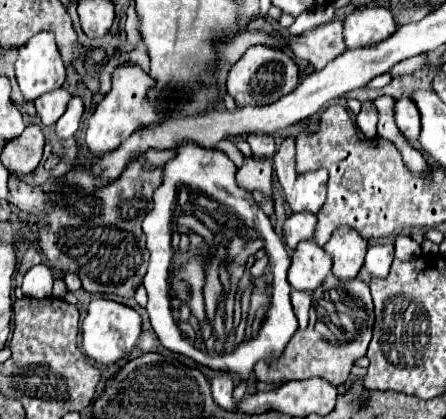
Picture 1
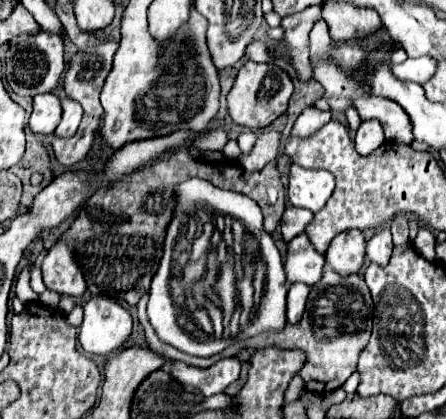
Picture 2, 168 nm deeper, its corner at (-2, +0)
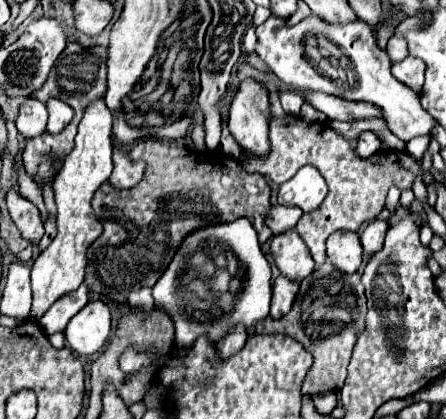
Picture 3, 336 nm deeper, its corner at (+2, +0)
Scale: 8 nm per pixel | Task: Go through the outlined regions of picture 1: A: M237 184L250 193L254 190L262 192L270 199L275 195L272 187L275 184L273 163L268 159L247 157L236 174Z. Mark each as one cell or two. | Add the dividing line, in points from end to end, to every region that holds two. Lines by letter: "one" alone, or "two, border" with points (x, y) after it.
A: one

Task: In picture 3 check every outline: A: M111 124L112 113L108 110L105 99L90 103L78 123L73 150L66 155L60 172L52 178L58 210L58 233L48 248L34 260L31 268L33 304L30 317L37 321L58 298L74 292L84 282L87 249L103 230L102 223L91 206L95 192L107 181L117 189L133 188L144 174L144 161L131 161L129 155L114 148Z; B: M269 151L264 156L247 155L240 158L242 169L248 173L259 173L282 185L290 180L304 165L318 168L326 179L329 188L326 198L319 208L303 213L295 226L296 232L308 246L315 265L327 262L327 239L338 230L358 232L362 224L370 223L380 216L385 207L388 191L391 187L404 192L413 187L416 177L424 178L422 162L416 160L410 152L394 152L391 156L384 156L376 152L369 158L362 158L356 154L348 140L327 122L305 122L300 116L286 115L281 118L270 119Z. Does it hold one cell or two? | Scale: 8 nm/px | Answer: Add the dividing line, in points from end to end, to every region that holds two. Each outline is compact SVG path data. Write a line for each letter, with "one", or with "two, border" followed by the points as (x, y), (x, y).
A: two, border (114, 148), (112, 150), (112, 170), (108, 178), (109, 180)
B: one

